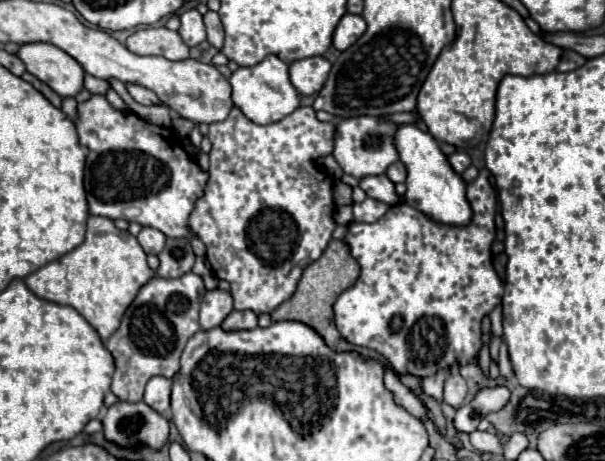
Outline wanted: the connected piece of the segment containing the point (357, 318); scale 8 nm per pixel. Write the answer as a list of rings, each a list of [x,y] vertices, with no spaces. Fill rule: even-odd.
[[[482,168],[478,178],[466,188],[466,198],[472,206],[472,220],[466,226],[436,222],[406,202],[390,206],[374,224],[348,224],[344,242],[360,264],[360,276],[354,286],[338,296],[334,322],[348,344],[376,350],[398,376],[412,374],[416,378],[428,378],[442,368],[460,368],[478,358],[482,348],[482,318],[502,304],[504,294],[504,284],[492,266],[490,248],[496,234],[496,190],[488,178],[490,172]]]

